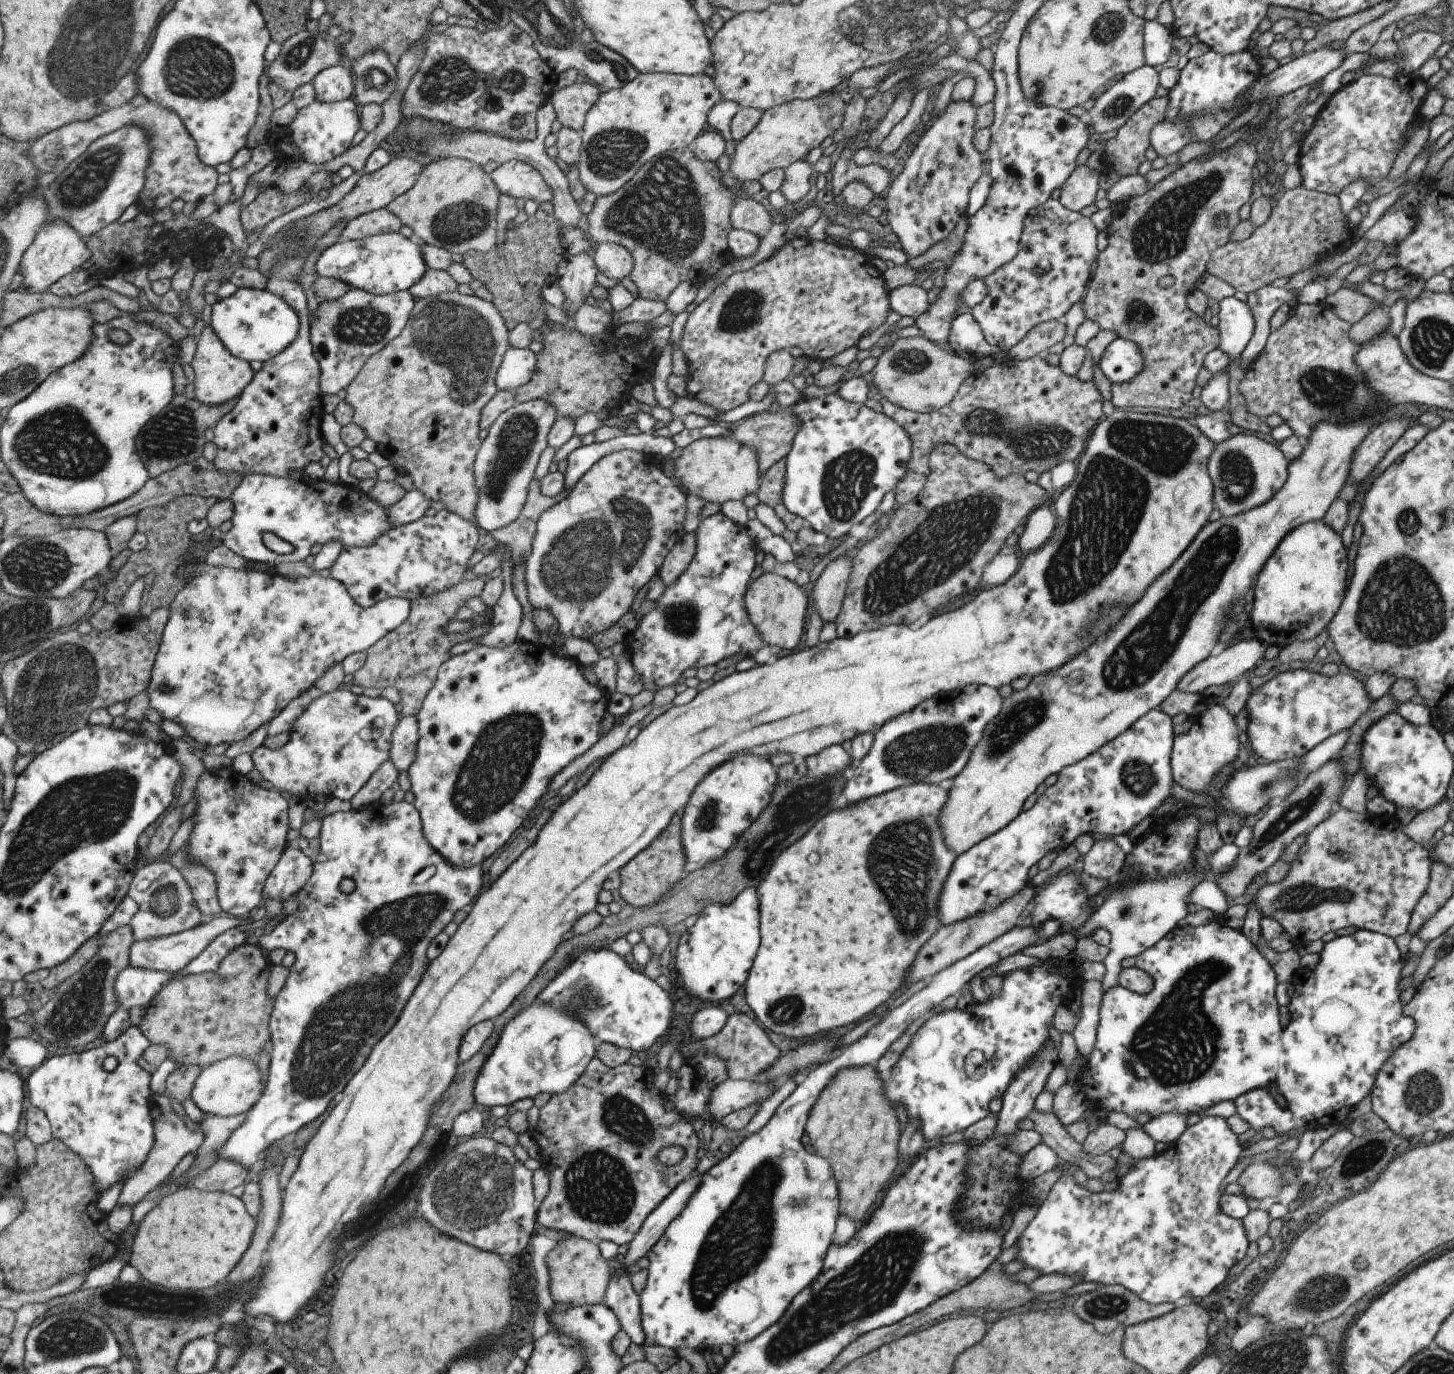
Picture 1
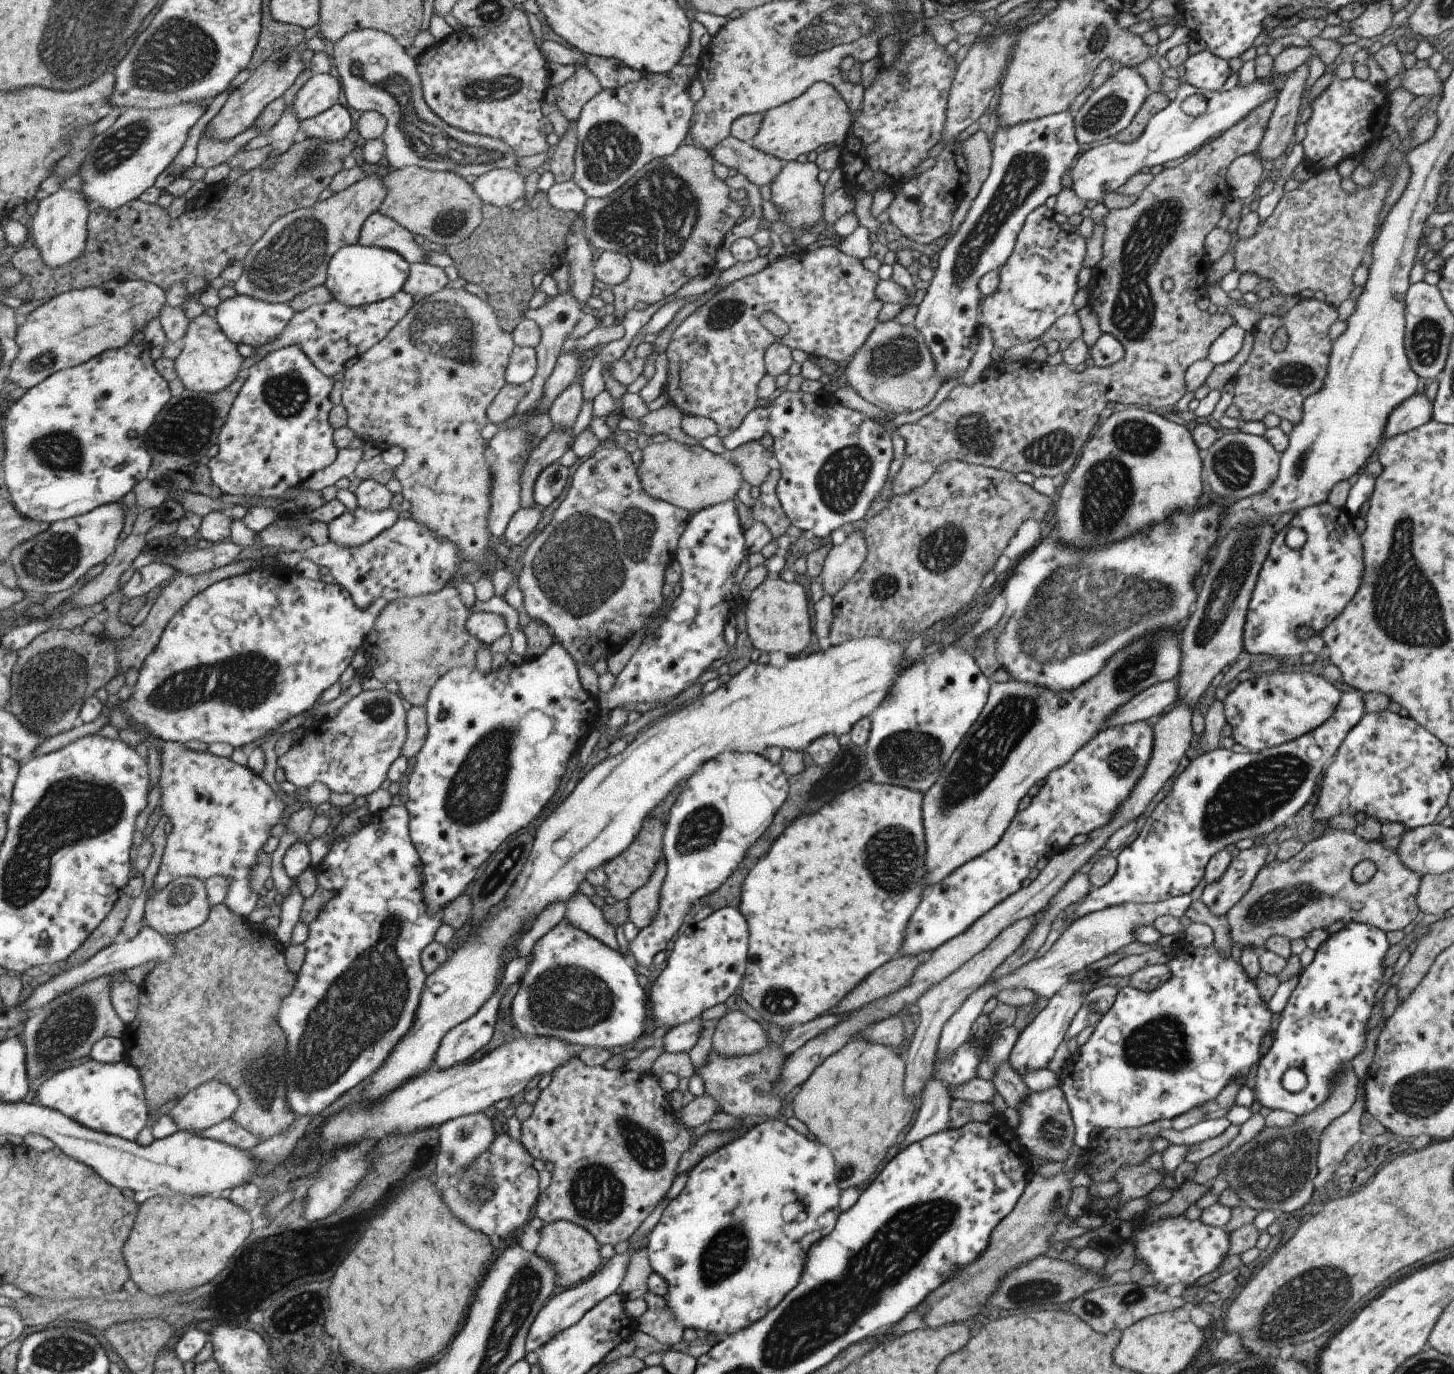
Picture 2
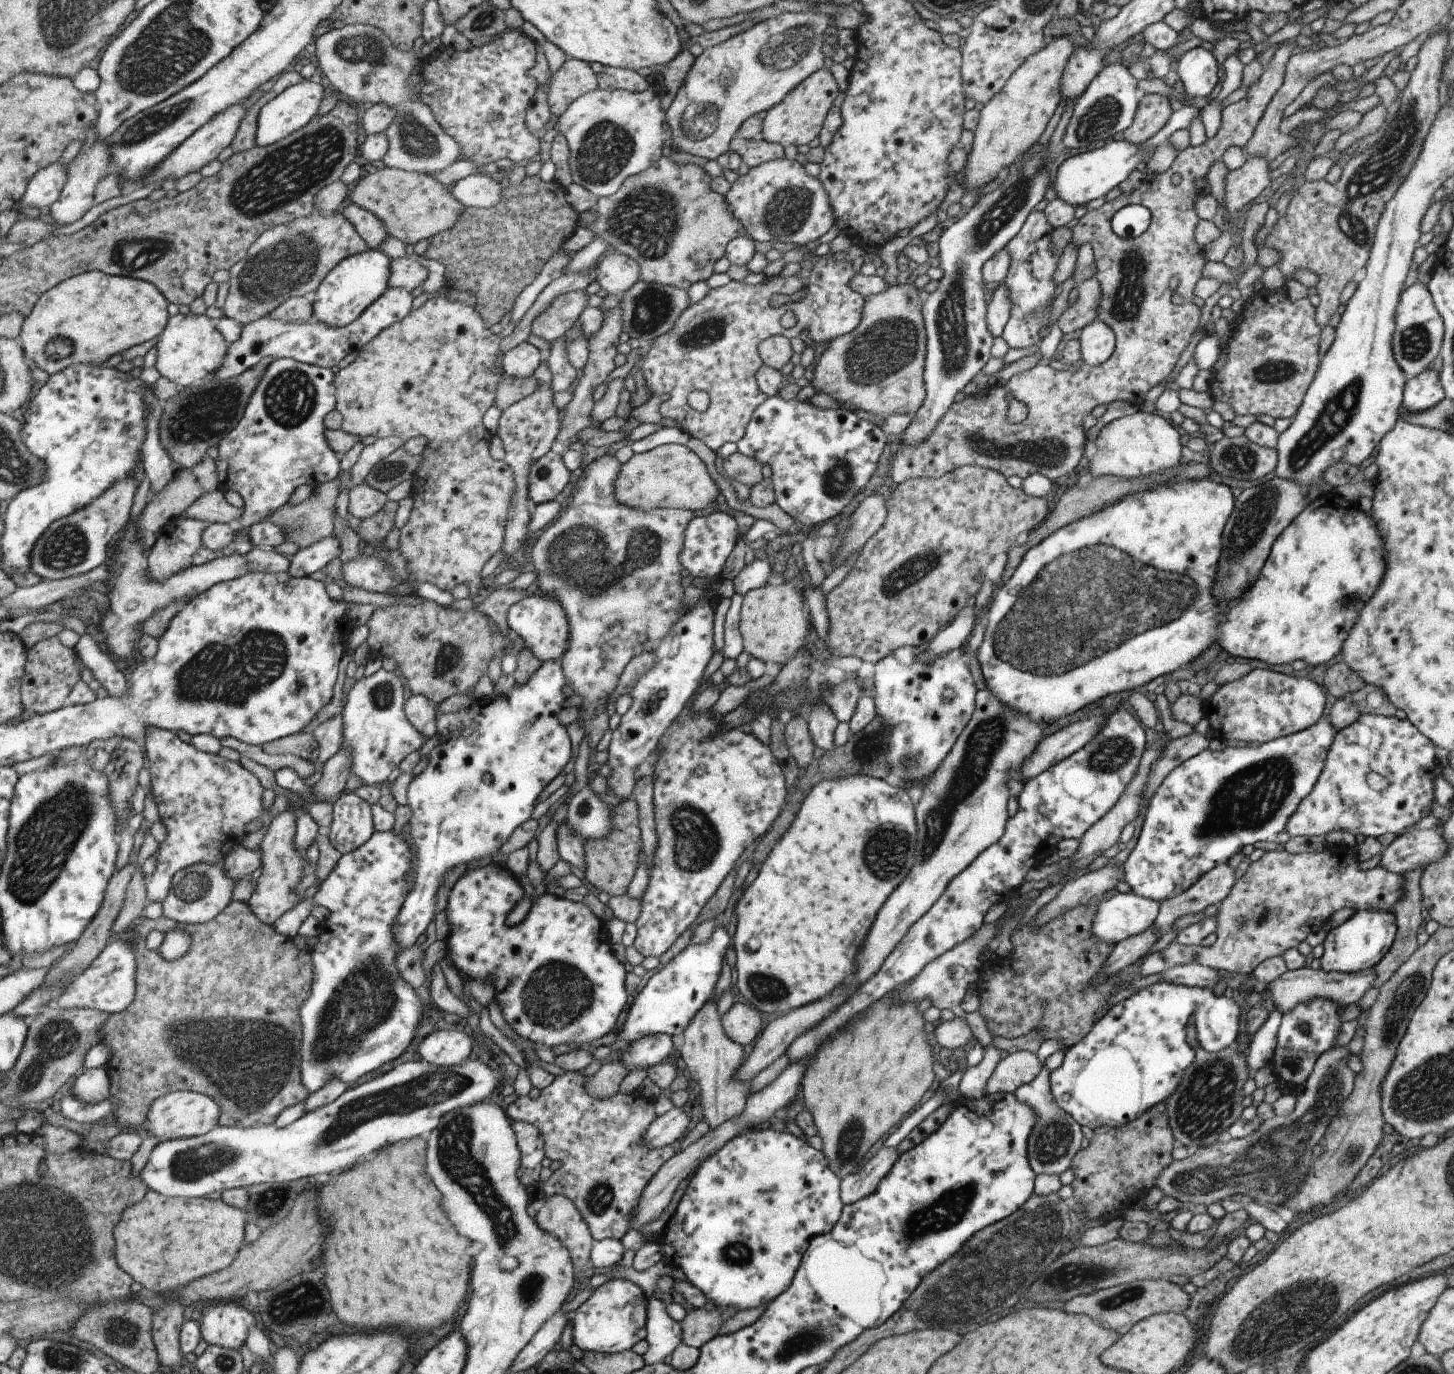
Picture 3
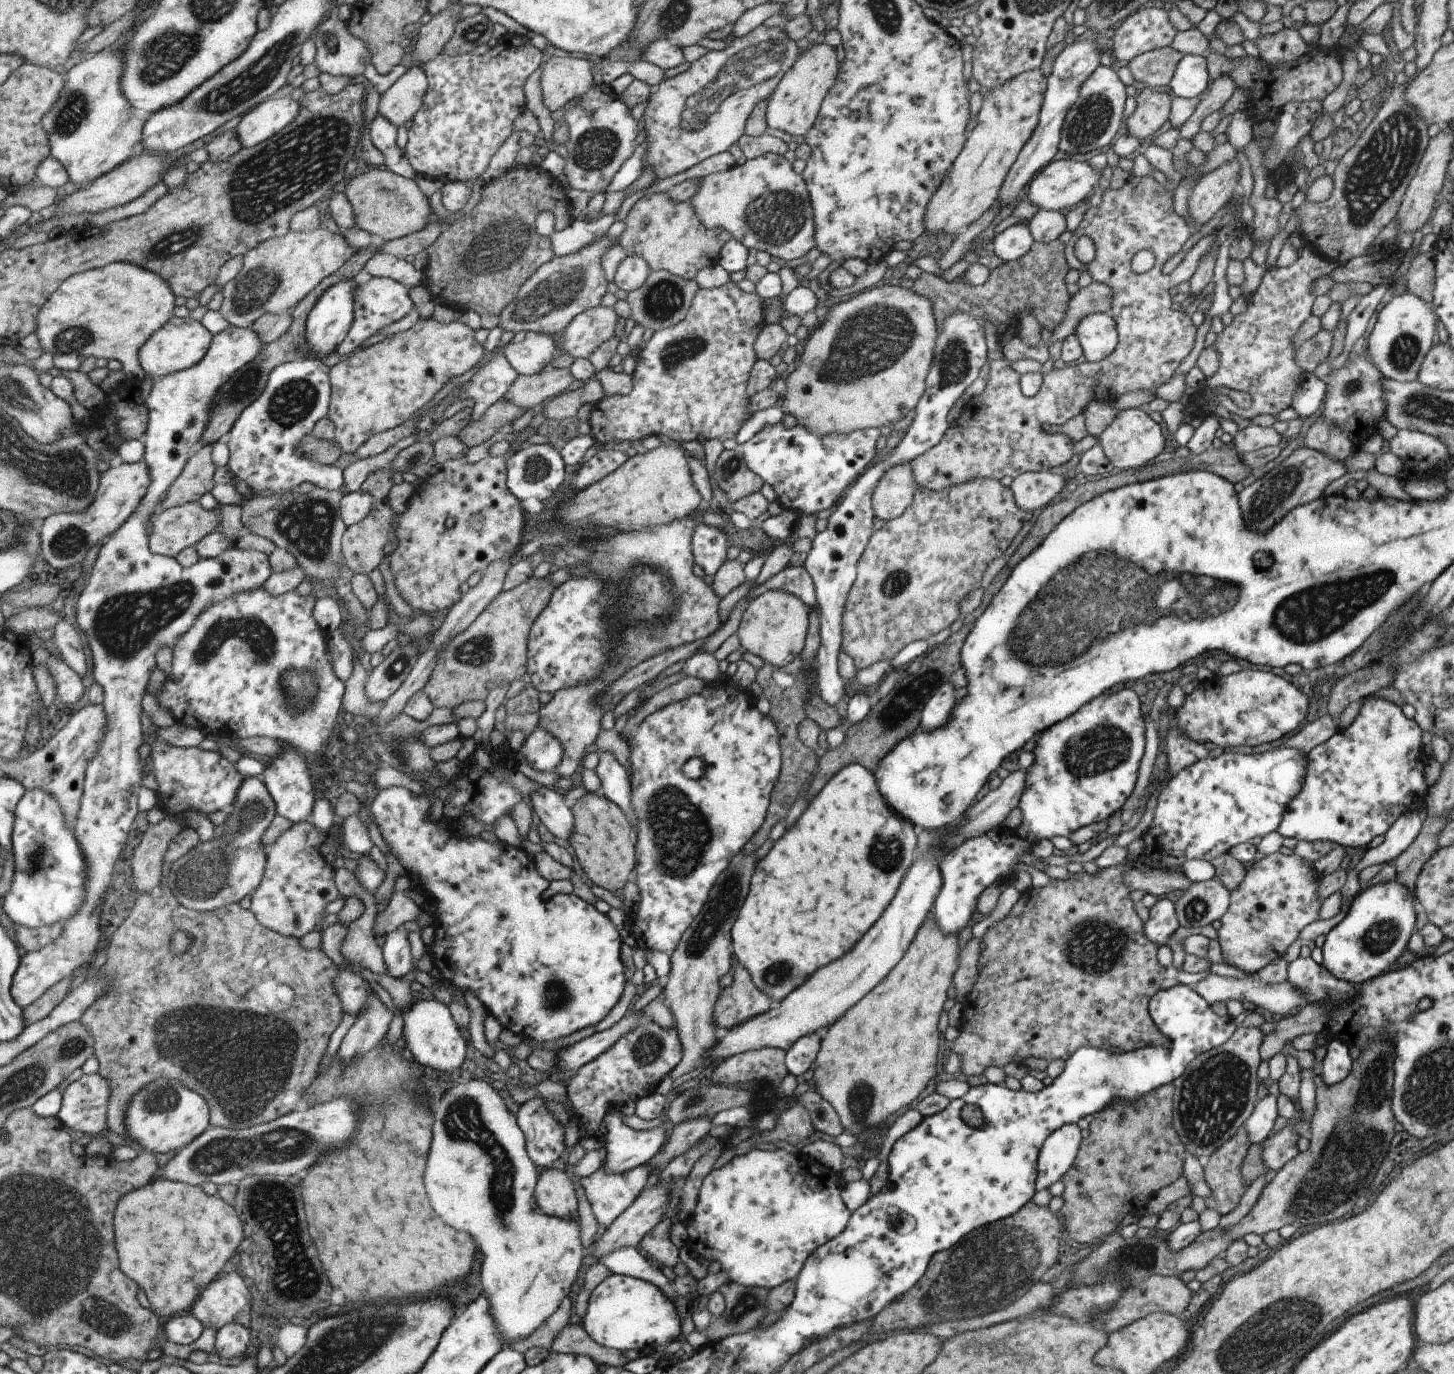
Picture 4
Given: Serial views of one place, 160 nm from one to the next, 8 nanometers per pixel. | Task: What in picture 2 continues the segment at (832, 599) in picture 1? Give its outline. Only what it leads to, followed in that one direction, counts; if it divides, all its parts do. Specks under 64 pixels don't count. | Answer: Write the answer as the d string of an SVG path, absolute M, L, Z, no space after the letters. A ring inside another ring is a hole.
M856 528L846 534L841 544L831 545L817 576L824 592L832 598L834 592L861 566L866 552L864 533Z

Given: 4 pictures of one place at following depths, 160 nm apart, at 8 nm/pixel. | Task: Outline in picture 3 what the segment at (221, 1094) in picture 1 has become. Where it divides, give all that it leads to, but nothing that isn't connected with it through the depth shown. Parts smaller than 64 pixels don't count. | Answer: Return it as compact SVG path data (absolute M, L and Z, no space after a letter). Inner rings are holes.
M171 1091L151 1103L145 1131L157 1136L159 1142L206 1135L219 1124L220 1112L220 1104L209 1095L197 1091Z

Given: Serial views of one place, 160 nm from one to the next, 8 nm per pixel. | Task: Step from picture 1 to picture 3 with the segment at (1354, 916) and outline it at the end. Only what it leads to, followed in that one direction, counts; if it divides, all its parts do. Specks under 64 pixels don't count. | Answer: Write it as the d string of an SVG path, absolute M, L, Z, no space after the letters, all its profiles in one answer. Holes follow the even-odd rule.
M1325 847L1325 850L1314 853L1295 853L1289 854L1287 851L1281 850L1278 851L1265 851L1264 854L1254 862L1251 862L1243 875L1240 878L1235 879L1229 894L1217 905L1218 911L1216 913L1216 939L1213 941L1208 947L1201 947L1197 945L1194 947L1193 945L1182 945L1179 943L1171 942L1167 948L1163 949L1159 953L1164 959L1165 966L1168 967L1176 967L1181 966L1187 963L1199 963L1202 965L1207 965L1208 967L1214 968L1218 972L1222 972L1223 974L1232 973L1237 976L1243 976L1247 973L1251 973L1252 970L1265 959L1271 957L1279 957L1285 951L1289 949L1295 949L1299 942L1305 940L1305 936L1307 934L1311 934L1311 932L1317 932L1321 929L1321 927L1328 922L1329 916L1335 912L1335 910L1339 910L1339 908L1353 908L1355 911L1360 911L1361 909L1377 909L1378 911L1389 911L1392 912L1392 906L1400 899L1402 891L1400 890L1400 884L1402 883L1401 877L1398 874L1393 874L1388 870L1385 870L1383 867L1377 865L1369 870L1359 870L1357 868L1358 861L1355 859L1355 855L1352 854L1353 850L1345 848L1345 847Z

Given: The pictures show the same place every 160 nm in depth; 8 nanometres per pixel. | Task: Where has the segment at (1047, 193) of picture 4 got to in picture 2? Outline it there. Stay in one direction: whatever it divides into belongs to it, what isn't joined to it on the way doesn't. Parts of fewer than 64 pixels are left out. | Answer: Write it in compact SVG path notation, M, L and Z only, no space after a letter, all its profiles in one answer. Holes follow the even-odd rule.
M1177 78L1181 84L1170 99L1169 104L1159 112L1156 112L1144 126L1143 132L1131 142L1120 143L1115 140L1106 144L1099 144L1087 149L1079 158L1075 159L1070 169L1071 189L1079 200L1095 200L1101 203L1103 196L1119 188L1125 180L1129 180L1133 174L1137 174L1143 168L1160 166L1167 160L1181 158L1195 148L1207 142L1211 137L1216 137L1225 129L1232 127L1242 116L1245 116L1253 107L1264 103L1269 97L1275 97L1279 92L1270 79L1257 79L1243 88L1235 88L1225 91L1200 91L1187 84L1182 78ZM1194 94L1201 96L1205 102L1205 108L1191 116L1185 114L1181 104L1183 100L1191 98Z

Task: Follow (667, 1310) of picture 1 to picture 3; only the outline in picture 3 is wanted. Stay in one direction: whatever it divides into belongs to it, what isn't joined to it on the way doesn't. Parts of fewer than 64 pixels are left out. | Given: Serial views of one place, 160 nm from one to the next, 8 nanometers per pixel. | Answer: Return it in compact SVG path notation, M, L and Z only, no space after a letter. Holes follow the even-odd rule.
M1325 717L1303 730L1259 746L1226 746L1220 751L1203 749L1173 767L1150 796L1136 844L1122 865L1124 880L1133 894L1159 903L1183 892L1215 865L1226 863L1245 844L1272 841L1284 829L1301 799L1311 792L1336 732ZM757 1127L746 1134L729 1139L713 1156L705 1159L701 1166L689 1177L689 1183L679 1198L674 1213L670 1216L662 1231L660 1251L663 1262L671 1267L683 1270L689 1284L698 1288L705 1298L715 1302L718 1307L735 1307L738 1311L753 1308L763 1302L773 1300L789 1286L811 1238L828 1233L837 1222L842 1211L839 1196L840 1178L829 1168L822 1151L813 1148L798 1136L777 1130L761 1131Z

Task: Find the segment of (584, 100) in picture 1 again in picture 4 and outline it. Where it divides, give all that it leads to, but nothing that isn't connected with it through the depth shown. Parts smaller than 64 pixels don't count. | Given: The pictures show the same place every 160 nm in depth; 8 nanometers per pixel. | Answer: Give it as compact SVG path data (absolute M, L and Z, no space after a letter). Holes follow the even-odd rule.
M547 56L540 73L543 106L560 109L574 96L583 95L592 86L591 63L581 56Z

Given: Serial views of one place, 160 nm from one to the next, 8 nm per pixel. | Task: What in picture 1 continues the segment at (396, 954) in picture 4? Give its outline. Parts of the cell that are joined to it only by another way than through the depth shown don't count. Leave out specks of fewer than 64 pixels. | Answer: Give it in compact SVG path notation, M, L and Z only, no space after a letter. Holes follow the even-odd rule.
M515 641L506 646L505 649L494 649L485 645L455 655L445 661L438 672L438 679L433 688L428 692L422 703L421 712L418 714L420 724L420 741L413 764L408 768L408 778L411 782L411 790L414 793L414 804L420 812L424 824L424 835L452 865L456 867L471 868L485 862L489 856L493 856L499 848L503 848L509 838L517 832L517 828L525 822L537 800L545 794L549 780L565 768L571 760L581 756L589 746L593 746L599 738L599 724L606 711L609 693L598 686L589 686L583 682L583 676L577 668L577 661L574 658L565 658L565 655L555 653L555 648L548 643L539 644L527 641Z

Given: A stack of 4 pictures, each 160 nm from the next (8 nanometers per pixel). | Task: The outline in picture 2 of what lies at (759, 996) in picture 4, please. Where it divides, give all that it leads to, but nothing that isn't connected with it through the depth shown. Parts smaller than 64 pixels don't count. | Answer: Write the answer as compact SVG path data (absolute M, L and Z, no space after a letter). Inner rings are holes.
M739 1010L725 1012L711 1038L711 1051L723 1056L748 1055L767 1048L767 1036L756 1018L749 1019Z

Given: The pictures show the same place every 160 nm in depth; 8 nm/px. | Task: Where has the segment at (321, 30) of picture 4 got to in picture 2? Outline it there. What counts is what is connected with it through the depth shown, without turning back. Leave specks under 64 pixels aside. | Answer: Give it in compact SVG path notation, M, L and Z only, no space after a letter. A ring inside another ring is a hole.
M369 27L358 28L345 34L333 47L332 71L342 84L344 103L361 114L367 111L380 112L388 120L388 127L382 139L386 144L386 159L393 168L425 167L462 177L471 174L478 177L491 169L518 169L516 154L505 141L455 128L447 124L427 104L417 59L409 56L405 47L392 34Z

